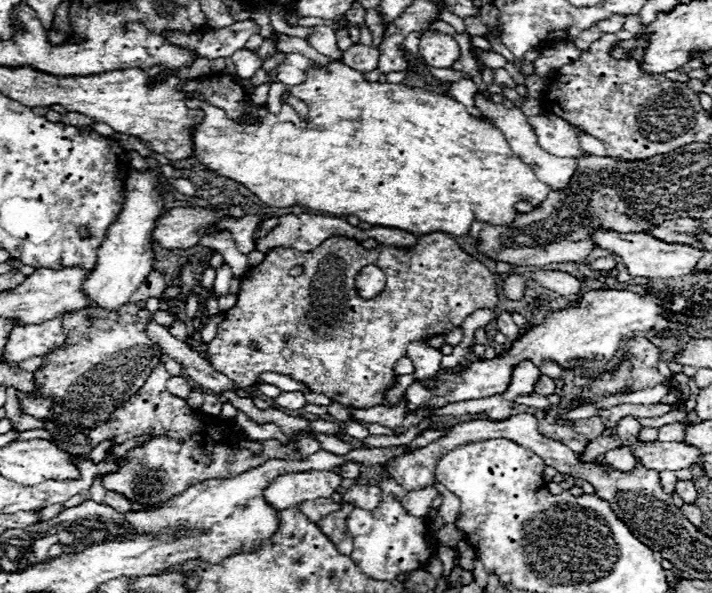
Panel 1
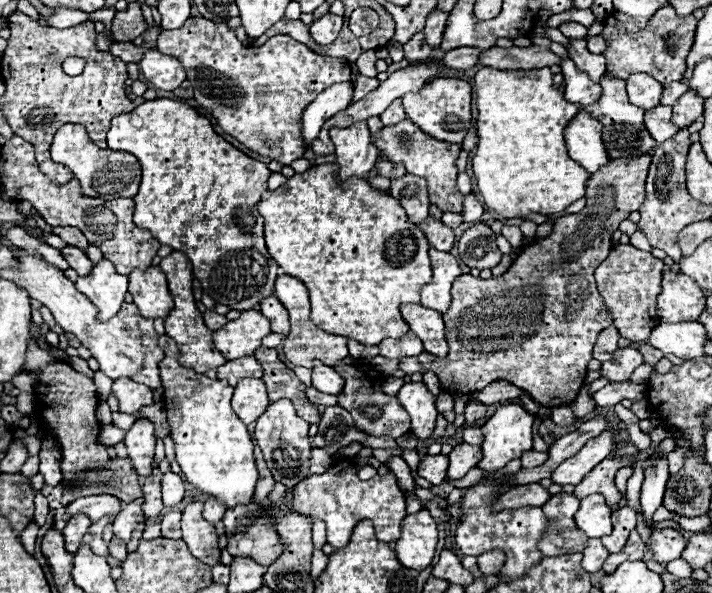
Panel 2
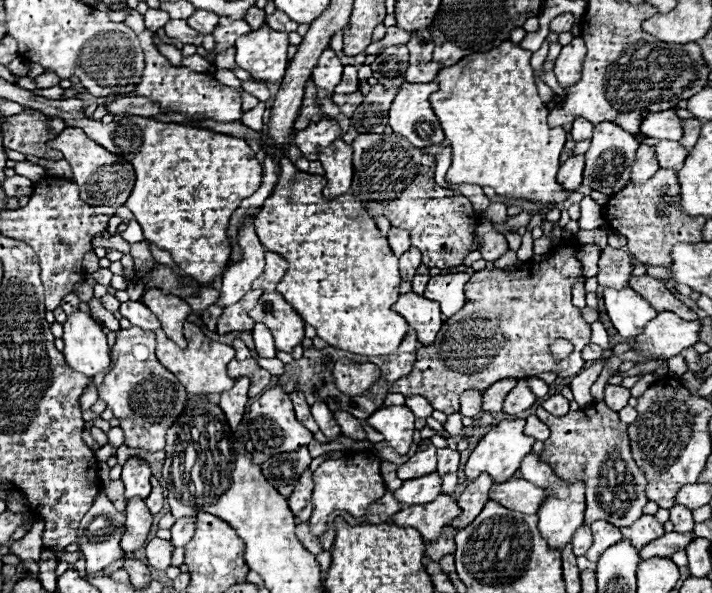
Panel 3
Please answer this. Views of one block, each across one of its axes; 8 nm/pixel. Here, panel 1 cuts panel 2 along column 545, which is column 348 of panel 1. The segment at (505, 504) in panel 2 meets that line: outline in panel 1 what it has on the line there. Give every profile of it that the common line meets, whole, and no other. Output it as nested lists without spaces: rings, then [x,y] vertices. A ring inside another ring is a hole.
[[[354,484],[342,494],[342,502],[348,502],[362,510],[374,510],[380,504],[380,488],[366,486],[366,484]]]

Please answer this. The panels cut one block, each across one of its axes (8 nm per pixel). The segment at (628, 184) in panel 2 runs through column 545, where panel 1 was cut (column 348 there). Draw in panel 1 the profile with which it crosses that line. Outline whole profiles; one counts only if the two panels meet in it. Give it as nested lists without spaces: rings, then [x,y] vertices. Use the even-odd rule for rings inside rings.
[[[432,232],[432,234],[426,234],[426,236],[420,236],[418,238],[418,244],[412,248],[412,250],[400,250],[400,248],[392,248],[392,246],[379,245],[376,250],[366,250],[362,248],[356,240],[350,240],[350,238],[344,238],[344,236],[332,236],[328,238],[326,242],[320,244],[320,248],[312,250],[312,252],[296,252],[296,250],[290,250],[290,248],[276,248],[272,252],[266,254],[264,262],[260,266],[252,266],[246,270],[242,282],[240,282],[240,292],[238,292],[238,298],[236,298],[236,304],[234,308],[226,310],[224,312],[224,320],[220,322],[218,326],[218,332],[216,332],[216,338],[206,346],[206,360],[210,362],[210,366],[214,370],[220,370],[224,376],[228,376],[232,382],[236,382],[238,388],[248,388],[252,384],[256,384],[258,376],[262,372],[280,372],[280,374],[286,374],[286,376],[292,376],[294,380],[306,384],[312,392],[318,392],[318,394],[326,394],[328,398],[332,398],[334,402],[340,402],[344,406],[356,406],[356,408],[370,408],[370,406],[378,406],[378,404],[384,404],[384,392],[386,388],[392,386],[396,374],[394,374],[394,364],[406,356],[406,346],[408,342],[414,342],[414,340],[428,340],[436,334],[446,334],[450,332],[452,328],[460,326],[464,322],[464,318],[468,314],[472,314],[474,310],[478,308],[490,308],[494,310],[498,304],[498,296],[496,296],[496,284],[494,284],[494,274],[484,266],[480,264],[478,260],[474,260],[472,256],[468,256],[464,250],[460,250],[460,246],[448,238],[446,234],[442,232]],[[368,264],[374,264],[378,266],[384,274],[386,274],[386,288],[382,290],[376,298],[372,300],[364,300],[356,294],[356,288],[354,288],[354,278],[356,274],[368,266]],[[292,266],[304,266],[304,274],[298,276],[298,278],[292,278],[290,276],[290,268]],[[252,342],[258,344],[258,350],[252,348]]]

